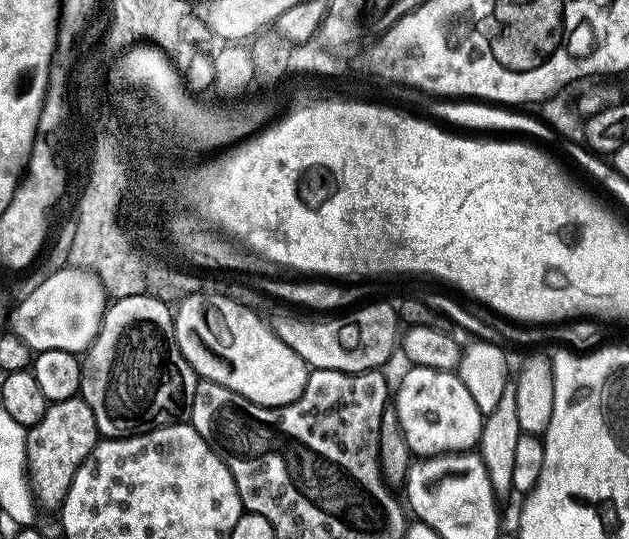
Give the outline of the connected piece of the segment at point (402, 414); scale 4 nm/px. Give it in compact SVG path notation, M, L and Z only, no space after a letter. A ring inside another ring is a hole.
M419 365L407 368L407 370L407 373L398 381L398 389L396 385L396 388L393 390L392 408L396 419L400 423L400 431L410 448L411 454L415 458L421 459L423 457L441 457L444 453L464 453L473 450L477 446L480 435L482 434L484 415L480 411L480 407L476 407L476 399L472 399L472 391L468 391L468 387L464 387L464 383L458 377L457 372L449 369L429 369L428 367L420 367Z

